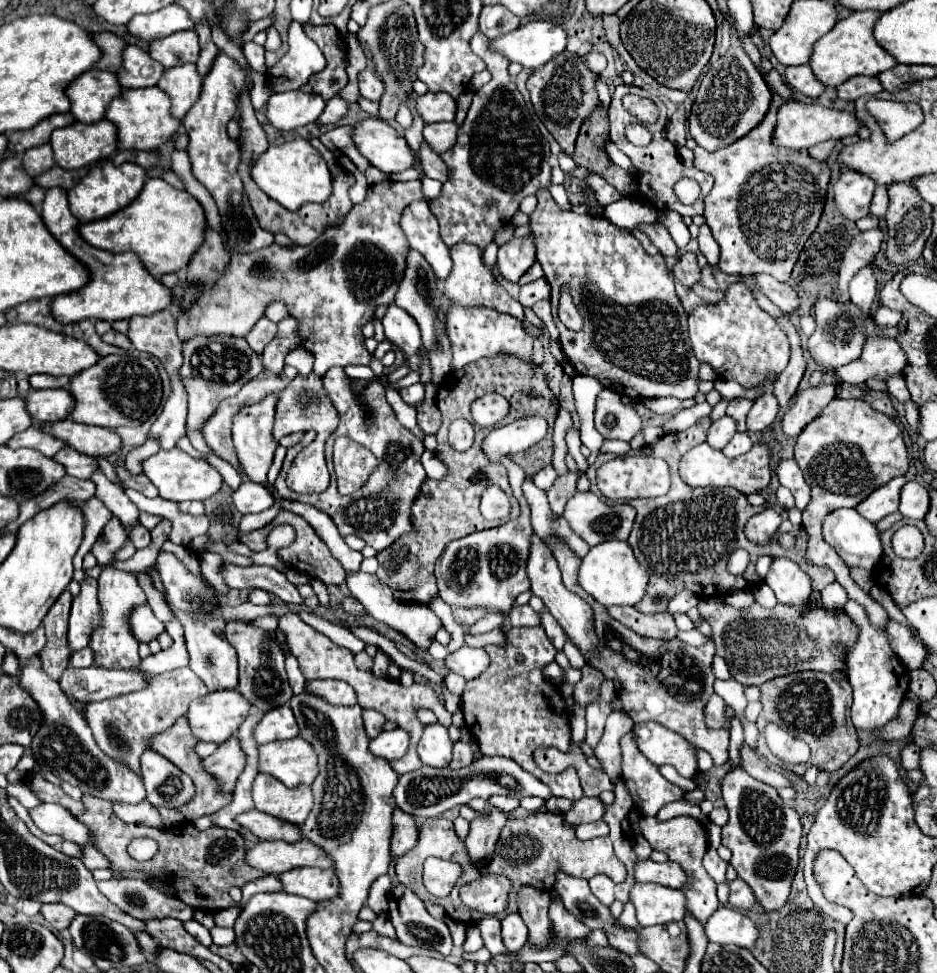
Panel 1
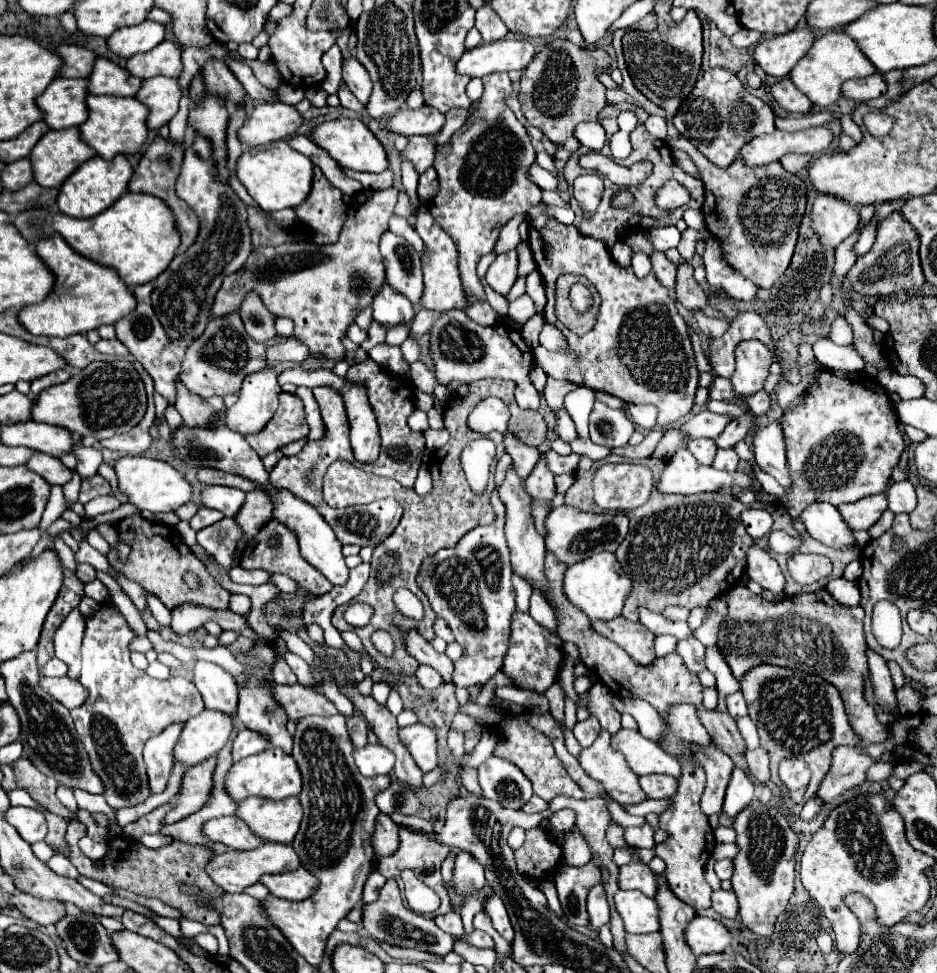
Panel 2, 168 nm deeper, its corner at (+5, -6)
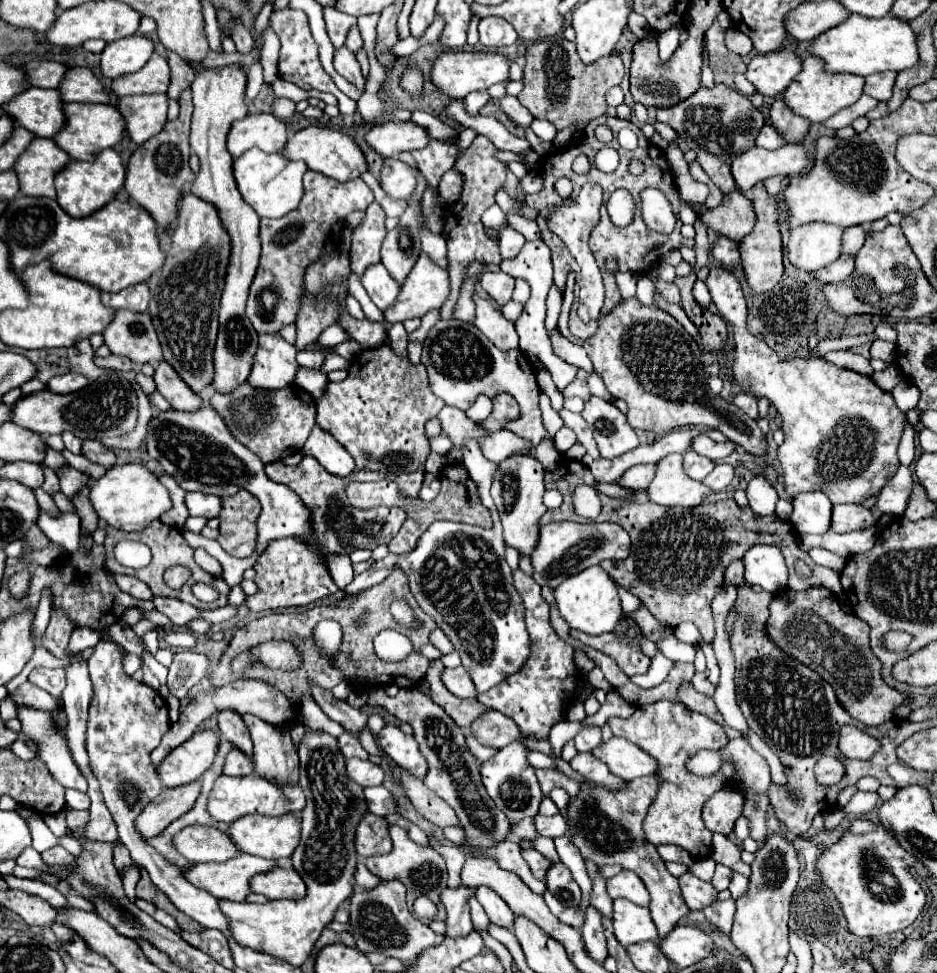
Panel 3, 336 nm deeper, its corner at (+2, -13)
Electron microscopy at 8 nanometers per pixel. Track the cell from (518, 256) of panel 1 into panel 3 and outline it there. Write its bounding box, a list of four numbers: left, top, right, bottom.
[479,271,515,305]

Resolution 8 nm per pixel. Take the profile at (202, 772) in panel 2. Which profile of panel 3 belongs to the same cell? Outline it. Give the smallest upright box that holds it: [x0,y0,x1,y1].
[135,781,201,839]

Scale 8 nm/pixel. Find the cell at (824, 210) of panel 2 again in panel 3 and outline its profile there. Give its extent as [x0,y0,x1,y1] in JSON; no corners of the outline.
[787,223,843,271]

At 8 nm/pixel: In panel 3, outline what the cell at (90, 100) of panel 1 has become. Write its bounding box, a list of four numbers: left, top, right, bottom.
[3,87,65,137]

